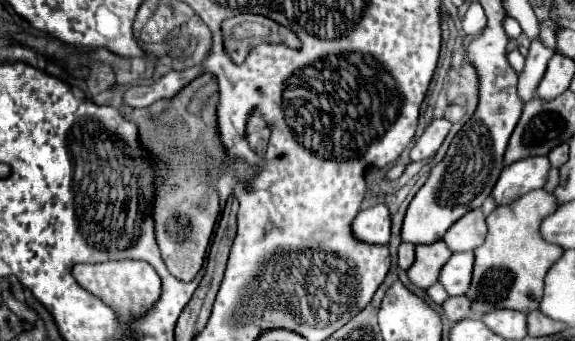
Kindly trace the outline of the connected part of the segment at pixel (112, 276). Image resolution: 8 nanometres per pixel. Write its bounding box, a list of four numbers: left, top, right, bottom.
[72,261,162,322]

